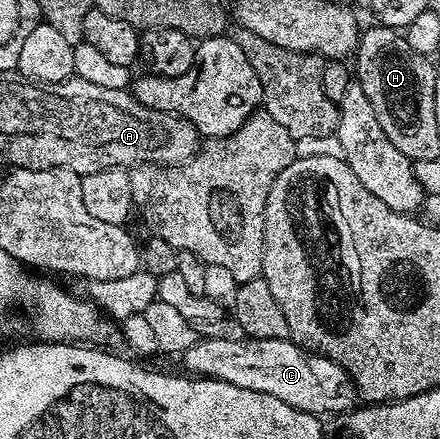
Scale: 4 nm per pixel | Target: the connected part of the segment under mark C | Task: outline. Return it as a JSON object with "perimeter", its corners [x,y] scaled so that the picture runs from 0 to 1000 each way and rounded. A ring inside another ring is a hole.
{"perimeter":[[[475,768],[445,774],[439,790],[430,790],[411,806],[418,822],[434,841],[445,841],[450,856],[461,863],[486,863],[509,868],[530,882],[548,882],[566,891],[584,891],[602,900],[620,900],[639,909],[650,923],[668,932],[691,932],[695,941],[718,945],[786,945],[809,929],[811,888],[805,863],[743,813],[730,813],[682,795],[659,772],[555,772],[532,777],[530,772],[493,772]]]}

